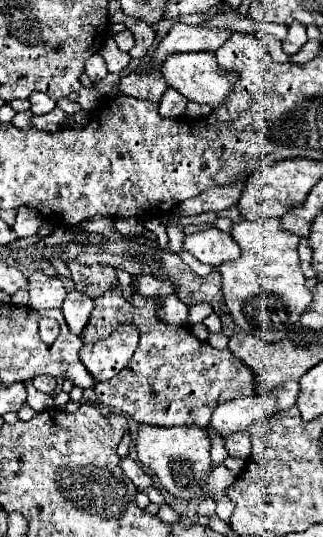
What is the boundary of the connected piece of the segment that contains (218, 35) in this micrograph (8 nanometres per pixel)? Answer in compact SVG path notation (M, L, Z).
M176 24L160 42L156 48L148 68L142 72L152 72L158 70L162 72L162 60L174 52L216 52L226 38L232 34L232 30L224 28L200 28L200 26L186 26L186 24Z

